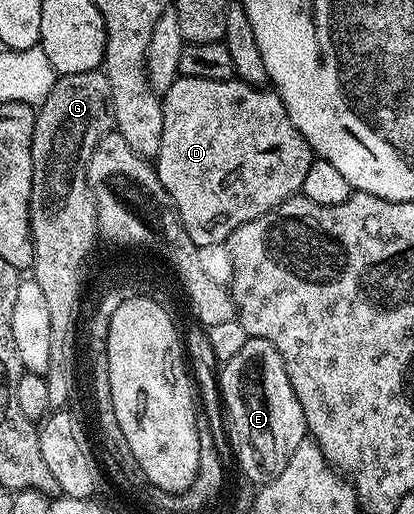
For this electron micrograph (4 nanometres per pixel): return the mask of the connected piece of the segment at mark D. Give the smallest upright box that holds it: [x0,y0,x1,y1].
[156,77,316,246]

